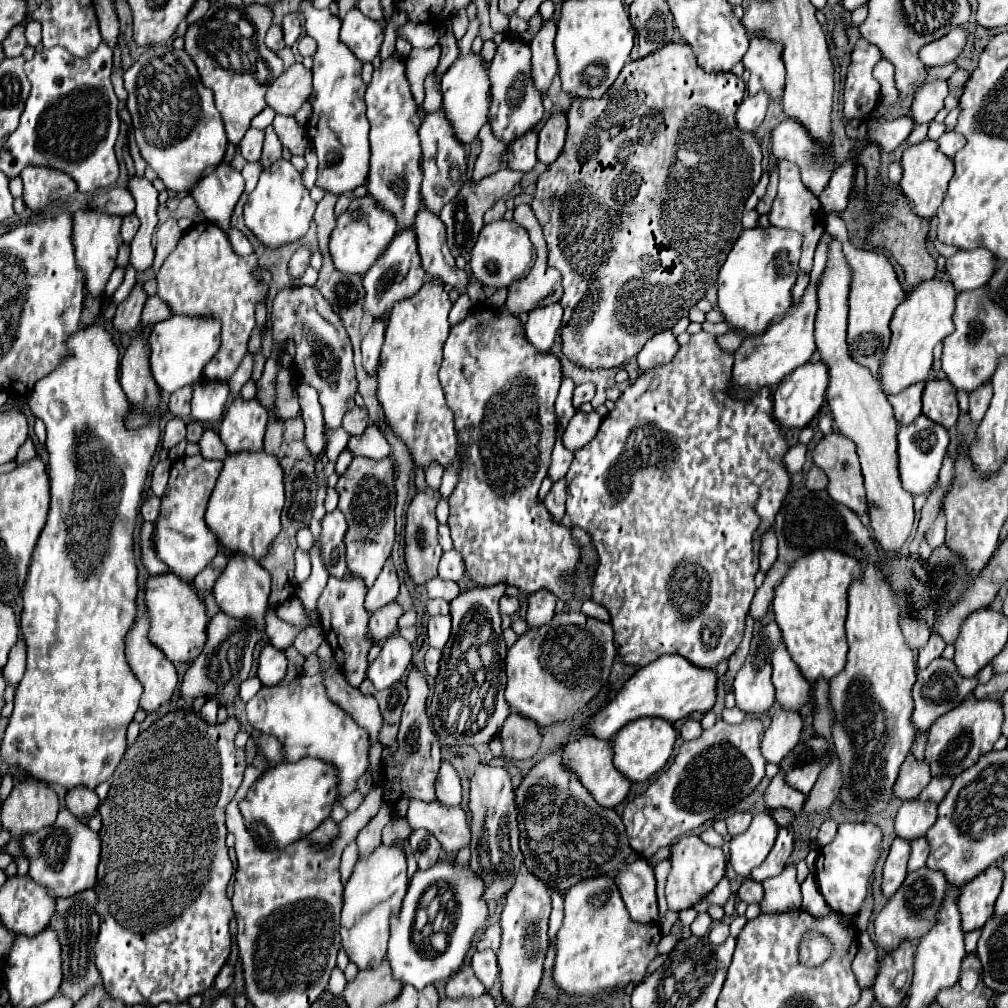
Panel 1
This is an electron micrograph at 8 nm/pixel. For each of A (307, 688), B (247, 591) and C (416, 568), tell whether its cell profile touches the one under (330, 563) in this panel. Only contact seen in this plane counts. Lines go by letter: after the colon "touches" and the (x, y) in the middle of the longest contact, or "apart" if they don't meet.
A: apart
B: apart
C: apart

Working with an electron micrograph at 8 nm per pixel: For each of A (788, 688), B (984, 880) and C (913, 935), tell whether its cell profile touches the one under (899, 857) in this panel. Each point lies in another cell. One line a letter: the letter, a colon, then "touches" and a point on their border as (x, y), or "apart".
A: apart
B: apart
C: touches (900, 886)

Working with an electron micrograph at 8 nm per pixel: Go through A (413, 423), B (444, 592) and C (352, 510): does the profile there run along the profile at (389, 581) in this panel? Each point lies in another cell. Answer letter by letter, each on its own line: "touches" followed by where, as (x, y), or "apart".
A: apart
B: apart
C: touches (379, 573)

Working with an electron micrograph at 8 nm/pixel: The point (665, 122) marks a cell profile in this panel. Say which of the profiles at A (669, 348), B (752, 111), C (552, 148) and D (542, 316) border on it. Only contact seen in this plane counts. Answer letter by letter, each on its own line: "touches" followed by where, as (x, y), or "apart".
A: touches (650, 338)
B: touches (735, 118)
C: touches (564, 140)
D: touches (561, 317)

